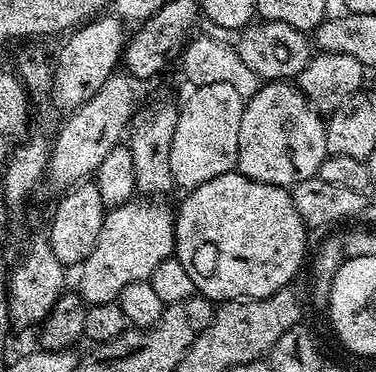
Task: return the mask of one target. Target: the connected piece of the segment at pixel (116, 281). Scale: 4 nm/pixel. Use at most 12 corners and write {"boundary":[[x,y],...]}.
{"boundary":[[158,199],[113,206],[77,292],[117,302],[175,256],[176,213]]}

